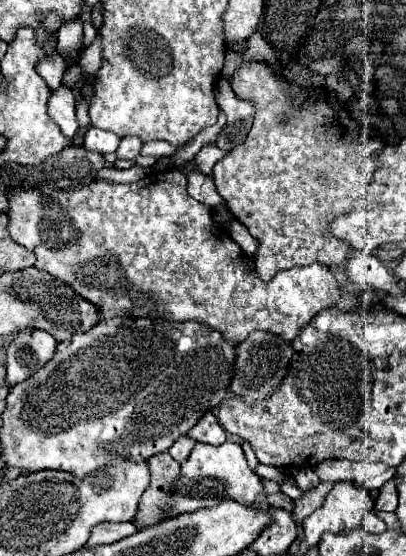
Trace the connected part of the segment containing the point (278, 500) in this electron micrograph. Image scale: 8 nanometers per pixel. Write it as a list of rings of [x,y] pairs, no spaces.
[[[278,492],[278,494],[272,494],[272,496],[266,496],[266,502],[268,502],[272,508],[284,508],[284,510],[288,510],[288,512],[290,512],[292,506],[294,506],[292,500],[286,498],[286,496],[280,494],[280,492]]]

